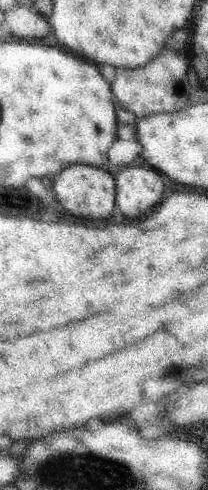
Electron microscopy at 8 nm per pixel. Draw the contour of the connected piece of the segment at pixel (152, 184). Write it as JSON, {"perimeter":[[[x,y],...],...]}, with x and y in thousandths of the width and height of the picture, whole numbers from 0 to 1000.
{"perimeter":[[[596,341],[548,363],[558,420],[606,445],[663,449],[779,412],[788,371],[731,341]]]}

